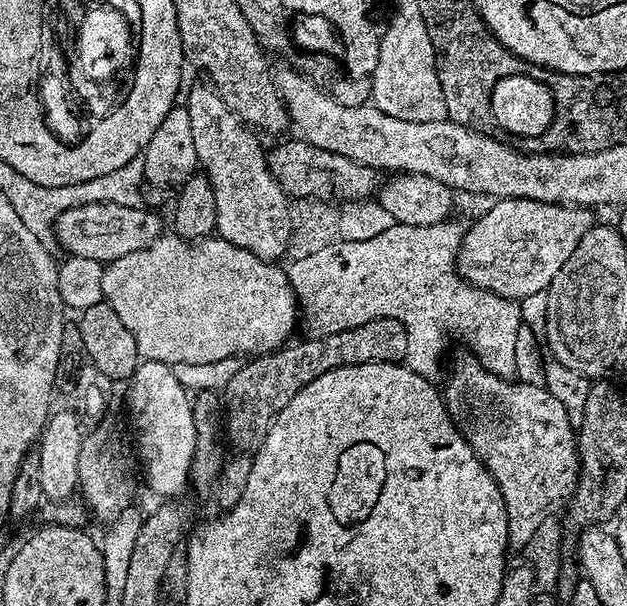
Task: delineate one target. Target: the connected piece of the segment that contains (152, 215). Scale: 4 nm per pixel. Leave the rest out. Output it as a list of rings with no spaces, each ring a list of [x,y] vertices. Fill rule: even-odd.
[[[98,202],[74,206],[61,212],[61,216],[56,220],[53,227],[55,241],[60,247],[63,245],[70,256],[86,256],[88,260],[106,264],[121,260],[121,256],[129,256],[129,252],[137,252],[153,244],[153,240],[157,240],[165,230],[165,222],[163,226],[159,217],[156,211],[146,209],[142,205],[125,208],[121,204]]]

